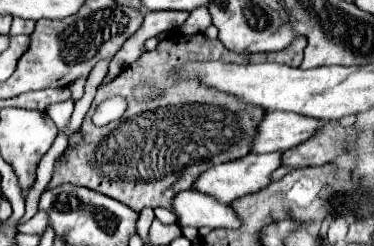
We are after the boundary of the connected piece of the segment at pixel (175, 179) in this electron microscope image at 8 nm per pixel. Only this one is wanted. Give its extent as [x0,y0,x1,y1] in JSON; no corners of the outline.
[46,34,306,210]

